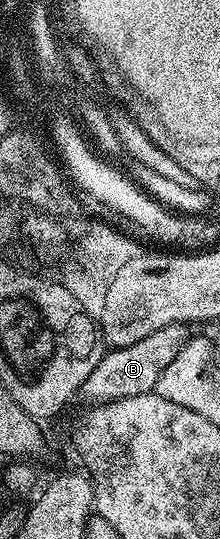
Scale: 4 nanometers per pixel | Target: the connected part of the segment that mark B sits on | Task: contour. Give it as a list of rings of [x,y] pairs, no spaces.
[[[177,323],[151,332],[138,343],[116,349],[109,348],[98,367],[90,371],[82,390],[82,397],[85,397],[88,403],[103,403],[130,399],[130,395],[146,395],[153,392],[162,371],[166,371],[166,367],[178,355],[178,351],[182,351],[184,342],[189,340],[188,329],[187,324]]]

